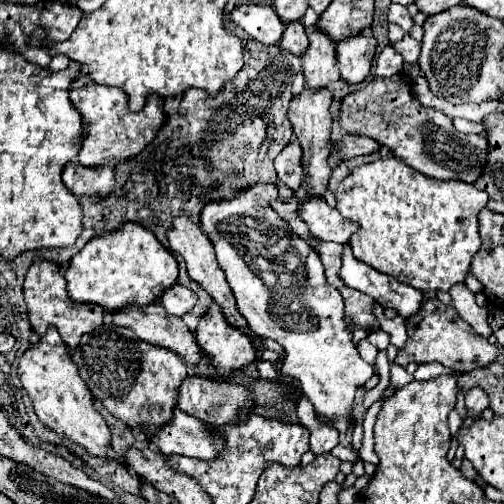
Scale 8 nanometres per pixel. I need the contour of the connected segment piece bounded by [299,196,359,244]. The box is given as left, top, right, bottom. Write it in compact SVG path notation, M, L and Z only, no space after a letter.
M307 196L299 204L299 216L309 226L309 232L325 242L349 242L349 236L357 232L357 224L345 220L337 208L331 208L323 196Z

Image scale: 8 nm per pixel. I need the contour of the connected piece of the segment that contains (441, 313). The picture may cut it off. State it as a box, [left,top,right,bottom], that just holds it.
[395,298,499,374]

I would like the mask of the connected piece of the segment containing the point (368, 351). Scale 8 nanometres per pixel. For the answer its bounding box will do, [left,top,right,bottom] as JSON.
[357,340,379,364]

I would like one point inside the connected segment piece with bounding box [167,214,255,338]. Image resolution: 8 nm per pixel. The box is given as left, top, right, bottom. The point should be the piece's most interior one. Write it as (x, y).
(185, 237)

